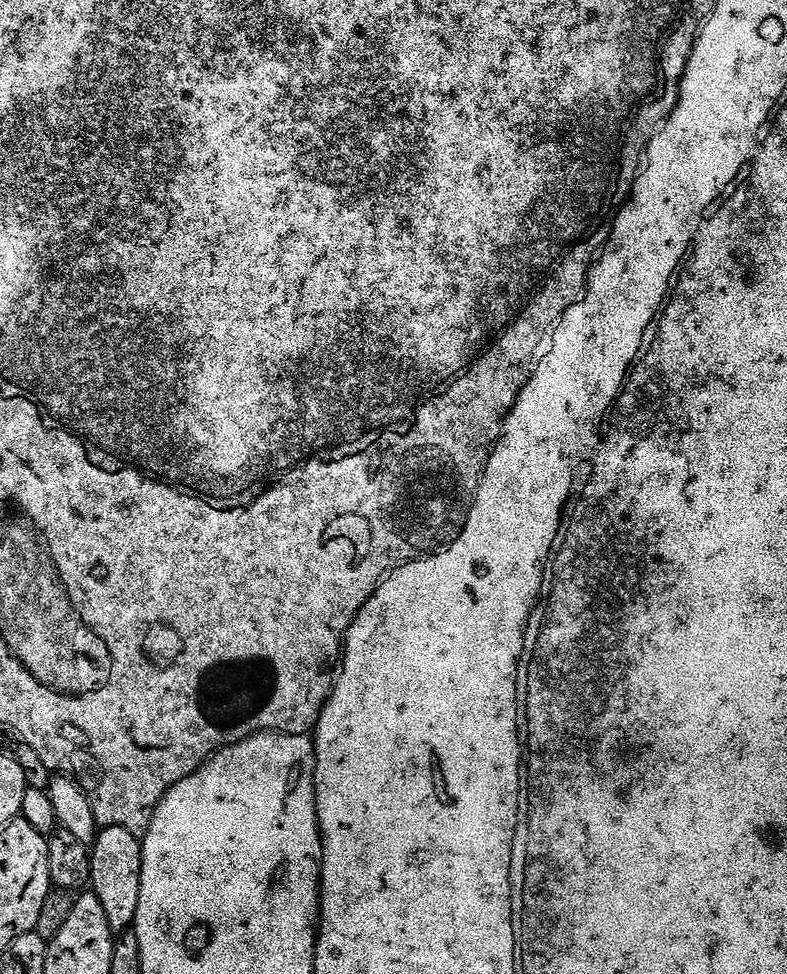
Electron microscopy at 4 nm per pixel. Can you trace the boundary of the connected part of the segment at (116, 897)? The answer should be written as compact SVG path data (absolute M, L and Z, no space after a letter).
M122 826L100 828L96 843L90 848L91 881L90 890L102 902L102 910L106 913L106 922L110 922L113 934L129 931L136 923L138 914L138 894L142 894L142 840L137 833L122 830Z

